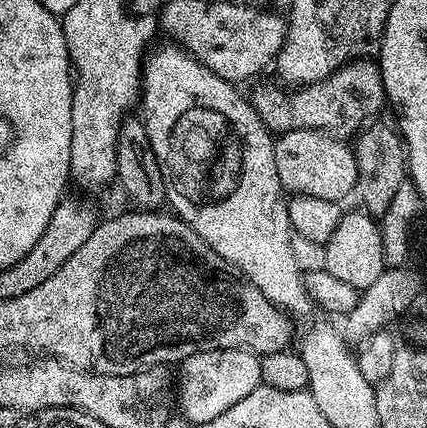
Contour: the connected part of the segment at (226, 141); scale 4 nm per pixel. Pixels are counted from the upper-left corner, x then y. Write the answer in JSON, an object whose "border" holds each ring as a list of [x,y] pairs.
{"border":[[[174,43],[166,44],[161,46],[151,58],[148,56],[141,69],[141,105],[143,101],[141,120],[151,140],[153,155],[157,155],[157,163],[161,167],[161,179],[163,180],[166,204],[168,206],[171,204],[175,208],[172,209],[174,216],[181,218],[189,227],[193,227],[193,231],[197,231],[197,235],[201,235],[201,239],[205,239],[205,243],[209,243],[209,247],[214,253],[221,255],[229,264],[235,266],[236,270],[246,280],[250,281],[253,287],[257,287],[257,291],[261,291],[261,295],[265,295],[271,300],[272,305],[282,307],[295,319],[309,316],[311,312],[316,312],[317,306],[310,295],[307,294],[307,288],[303,285],[303,274],[299,272],[297,263],[293,259],[292,232],[289,223],[289,211],[287,210],[288,198],[277,179],[277,163],[273,163],[275,143],[272,134],[267,126],[263,124],[263,120],[259,118],[259,113],[256,111],[254,104],[248,98],[246,101],[235,90],[238,88],[232,82],[216,75],[209,67],[201,64],[196,57],[191,56],[186,49]]]}

